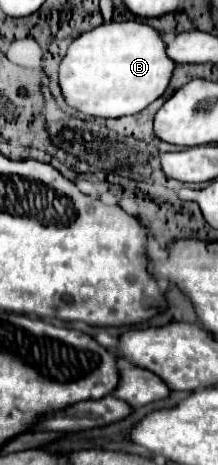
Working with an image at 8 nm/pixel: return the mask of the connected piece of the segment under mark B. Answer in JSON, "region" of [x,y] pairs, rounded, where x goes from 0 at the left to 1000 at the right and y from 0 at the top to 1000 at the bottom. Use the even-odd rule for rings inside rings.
{"region":[[[638,45],[472,49],[353,80],[271,148],[298,217],[427,252],[619,247],[729,213],[794,166],[803,131],[757,114],[757,75]]]}

